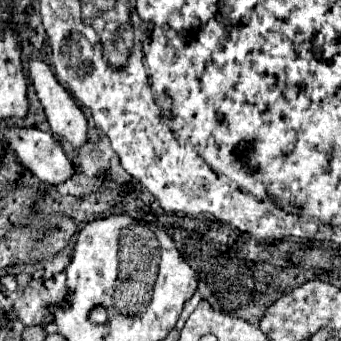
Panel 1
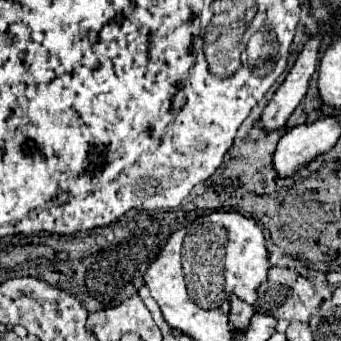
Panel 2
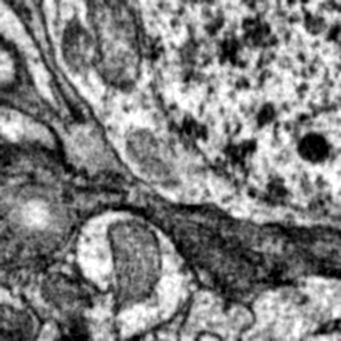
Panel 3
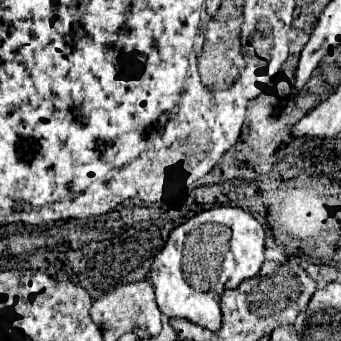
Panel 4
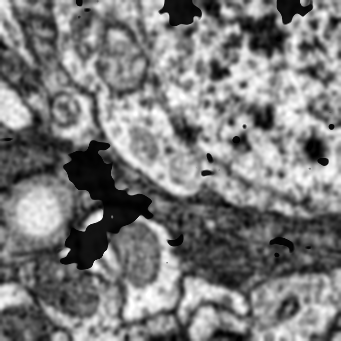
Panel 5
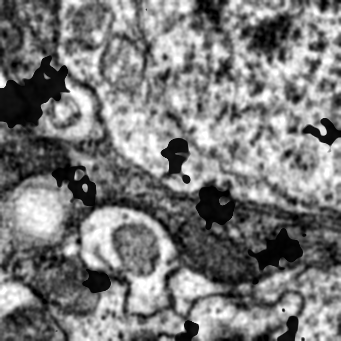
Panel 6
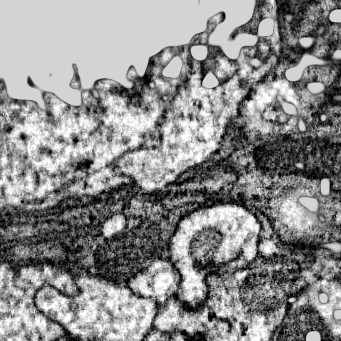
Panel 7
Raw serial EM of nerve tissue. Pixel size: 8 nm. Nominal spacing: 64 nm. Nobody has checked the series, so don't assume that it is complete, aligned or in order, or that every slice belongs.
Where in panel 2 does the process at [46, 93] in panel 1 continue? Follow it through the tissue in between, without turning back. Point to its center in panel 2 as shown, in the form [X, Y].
[275, 116]

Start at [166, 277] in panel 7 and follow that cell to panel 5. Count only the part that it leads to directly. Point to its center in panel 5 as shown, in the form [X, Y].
[197, 290]

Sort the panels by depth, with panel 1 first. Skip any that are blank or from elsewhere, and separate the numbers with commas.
1, 2, 3, 4, 5, 6, 7

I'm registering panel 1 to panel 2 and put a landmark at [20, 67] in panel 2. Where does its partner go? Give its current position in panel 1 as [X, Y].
[320, 67]

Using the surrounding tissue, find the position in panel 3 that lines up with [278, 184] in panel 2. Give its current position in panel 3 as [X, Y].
[62, 184]

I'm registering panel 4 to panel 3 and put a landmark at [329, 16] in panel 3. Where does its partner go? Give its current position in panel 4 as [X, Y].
[11, 16]

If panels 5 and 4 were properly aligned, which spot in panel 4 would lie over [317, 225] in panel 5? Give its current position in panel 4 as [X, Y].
[23, 225]

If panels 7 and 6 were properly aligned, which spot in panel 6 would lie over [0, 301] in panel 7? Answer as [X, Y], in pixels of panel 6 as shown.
[340, 301]

